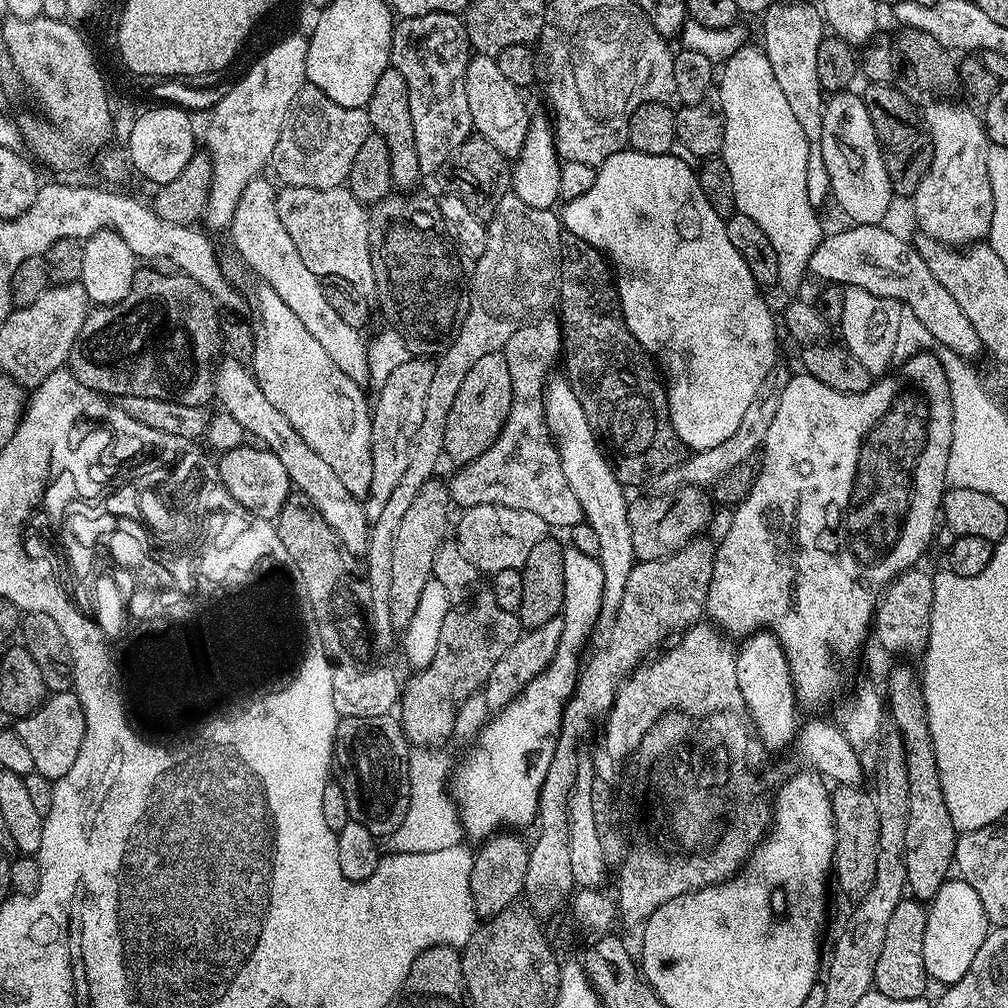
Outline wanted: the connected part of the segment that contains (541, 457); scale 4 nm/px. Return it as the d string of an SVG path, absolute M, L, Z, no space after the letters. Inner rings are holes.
M548 318L525 324L504 343L502 351L506 366L510 366L512 383L510 414L495 442L481 456L474 458L474 462L457 467L447 485L451 503L460 504L461 509L473 508L476 504L501 504L538 514L549 529L567 530L581 523L580 503L578 494L574 494L562 472L558 450L544 420L548 363L561 359L562 325L559 319L544 319Z

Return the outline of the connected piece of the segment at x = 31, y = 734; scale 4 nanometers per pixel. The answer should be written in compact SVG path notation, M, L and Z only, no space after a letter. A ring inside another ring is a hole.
M75 691L54 692L29 716L19 717L15 721L14 730L18 738L22 738L26 750L30 750L35 771L42 774L42 778L55 782L62 778L62 774L70 771L70 766L74 766L78 758L78 750L82 750L82 738L86 734L86 714Z

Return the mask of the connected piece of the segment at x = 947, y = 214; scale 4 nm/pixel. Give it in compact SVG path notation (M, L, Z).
M936 98L933 104L922 108L922 124L928 127L927 139L930 141L932 157L922 178L918 182L918 190L910 197L910 204L916 211L916 220L920 223L919 231L939 244L967 246L983 241L992 231L992 215L994 214L994 194L990 186L990 170L988 169L988 150L990 141L984 130L981 117L971 112L967 103L955 104L948 98Z

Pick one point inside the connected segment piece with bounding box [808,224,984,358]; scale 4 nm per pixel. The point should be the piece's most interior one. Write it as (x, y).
(868, 256)

